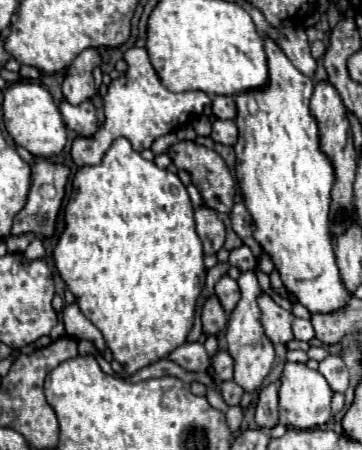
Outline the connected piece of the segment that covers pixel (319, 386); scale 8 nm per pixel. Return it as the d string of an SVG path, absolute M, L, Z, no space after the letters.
M286 362L280 378L280 424L298 430L324 428L334 418L330 406L332 396L334 396L332 388L318 370L310 370L306 364Z

